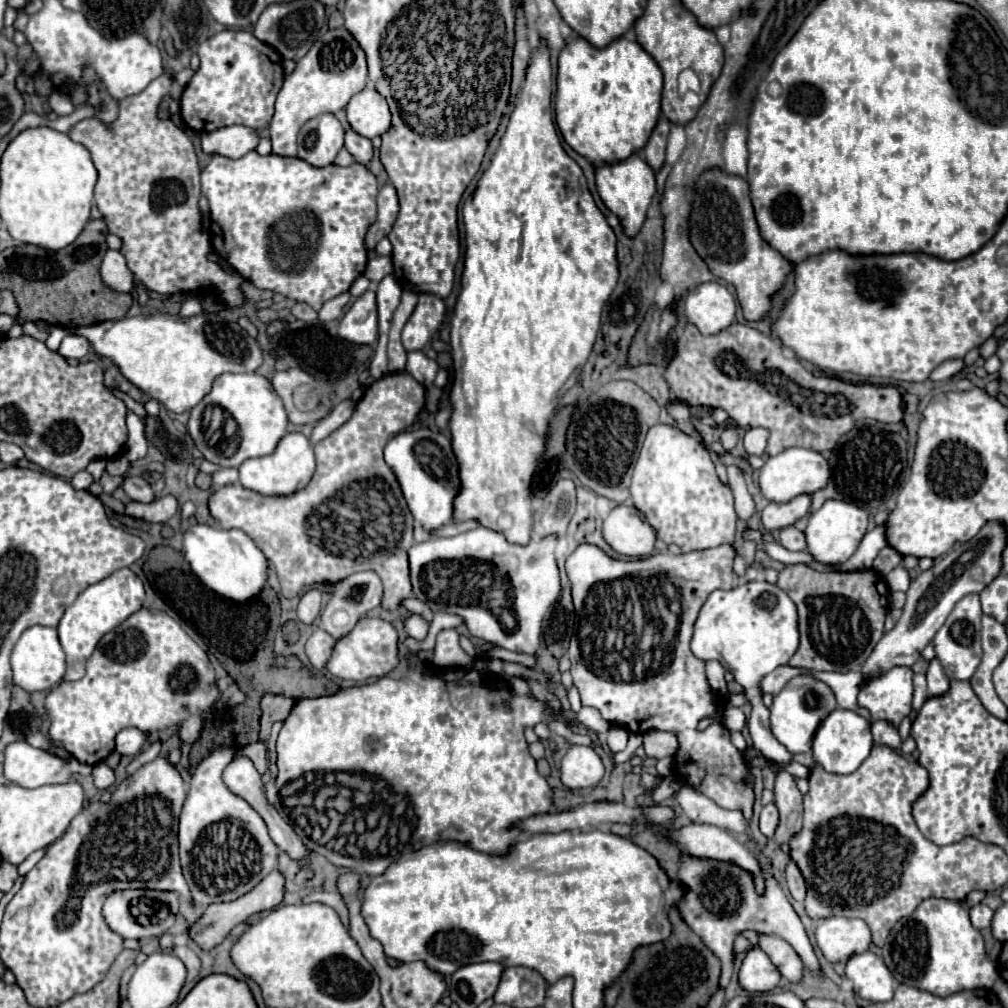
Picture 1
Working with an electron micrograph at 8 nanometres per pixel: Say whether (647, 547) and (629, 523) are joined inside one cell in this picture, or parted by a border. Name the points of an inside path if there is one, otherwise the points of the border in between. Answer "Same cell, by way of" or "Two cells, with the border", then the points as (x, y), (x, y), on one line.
Same cell, by way of (632, 541)

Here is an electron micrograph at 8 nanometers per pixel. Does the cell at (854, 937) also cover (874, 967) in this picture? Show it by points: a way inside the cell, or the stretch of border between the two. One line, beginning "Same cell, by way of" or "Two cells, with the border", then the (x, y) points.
Two cells, with the border (844, 966), (846, 962), (851, 957), (853, 957), (853, 955), (860, 955), (861, 953), (865, 953), (865, 951), (872, 949)

